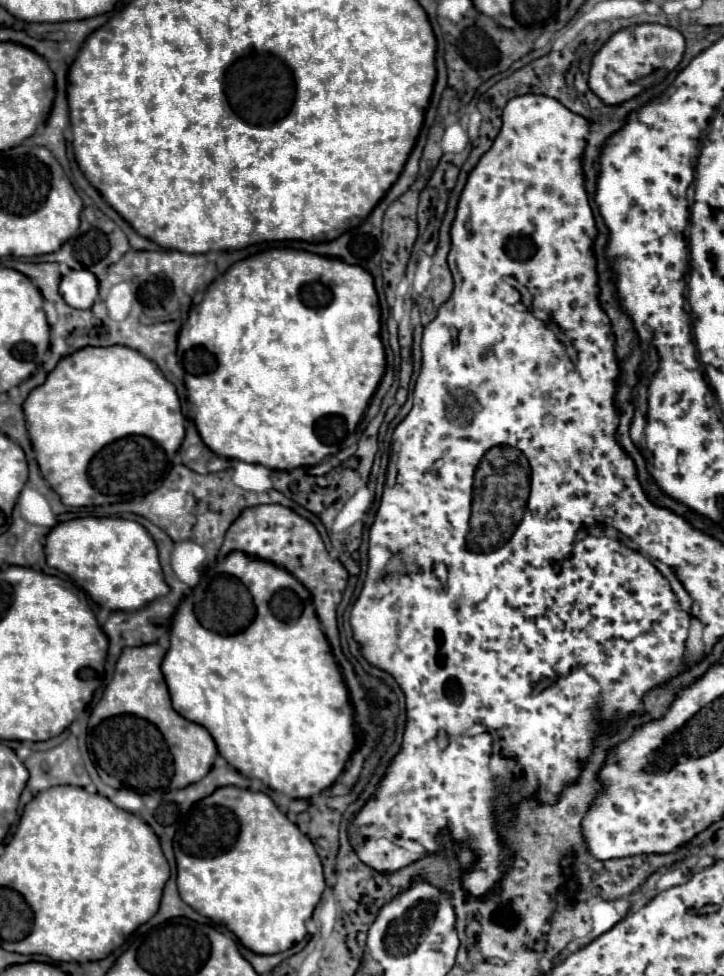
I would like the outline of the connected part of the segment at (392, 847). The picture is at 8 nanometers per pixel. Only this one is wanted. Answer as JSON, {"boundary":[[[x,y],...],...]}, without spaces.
{"boundary":[[[386,837],[366,839],[366,843],[356,853],[360,855],[362,863],[368,863],[368,867],[376,867],[376,871],[400,871],[400,867],[408,867],[408,863],[420,859]]]}

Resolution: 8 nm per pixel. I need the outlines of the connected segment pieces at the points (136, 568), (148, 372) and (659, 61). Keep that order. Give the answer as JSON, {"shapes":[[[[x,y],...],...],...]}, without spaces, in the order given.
{"shapes":[[[[84,517],[58,523],[46,537],[44,553],[50,567],[66,573],[94,603],[112,611],[136,611],[170,591],[162,575],[154,539],[140,523],[130,519]]],[[[110,345],[110,347],[84,347],[78,349],[66,357],[62,357],[58,361],[58,365],[54,367],[54,371],[50,371],[50,375],[46,377],[46,381],[38,387],[34,387],[30,391],[30,395],[26,397],[24,405],[24,417],[26,417],[26,427],[28,427],[28,435],[36,453],[36,461],[38,467],[44,475],[44,479],[50,483],[50,487],[60,495],[64,505],[70,507],[86,507],[86,505],[104,505],[104,503],[120,503],[120,501],[130,501],[136,497],[142,497],[154,489],[158,489],[164,481],[164,477],[168,475],[172,461],[180,449],[180,443],[184,439],[184,417],[180,413],[180,401],[176,395],[176,387],[162,375],[162,371],[156,367],[154,361],[142,357],[138,351],[124,347],[124,345]]],[[[656,23],[628,27],[614,33],[608,39],[608,43],[594,55],[588,85],[591,91],[602,99],[602,103],[620,105],[642,93],[642,87],[636,85],[640,77],[646,77],[656,69],[672,71],[682,61],[682,55],[684,55],[684,37],[676,29]]]]}

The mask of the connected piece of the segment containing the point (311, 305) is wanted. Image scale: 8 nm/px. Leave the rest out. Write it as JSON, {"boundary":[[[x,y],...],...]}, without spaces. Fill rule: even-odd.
{"boundary":[[[268,249],[248,259],[234,263],[224,275],[220,275],[206,291],[200,305],[190,309],[188,321],[178,335],[178,361],[184,369],[188,401],[192,407],[192,419],[200,437],[212,451],[226,459],[238,459],[244,463],[260,463],[274,471],[290,471],[298,467],[318,465],[322,459],[340,451],[342,443],[356,431],[382,375],[384,375],[384,347],[380,339],[380,307],[374,289],[374,279],[362,267],[352,267],[340,259],[322,257],[298,249]]]}

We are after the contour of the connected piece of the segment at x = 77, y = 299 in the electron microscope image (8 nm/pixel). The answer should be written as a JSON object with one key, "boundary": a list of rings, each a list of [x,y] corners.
{"boundary":[[[70,271],[62,277],[60,295],[74,309],[90,309],[98,297],[98,281],[90,271]]]}

